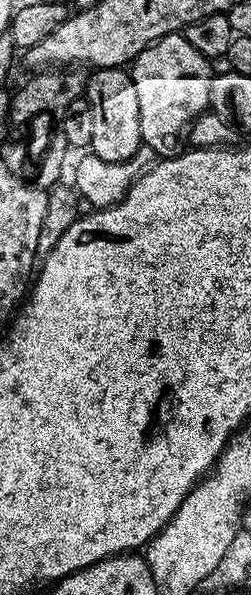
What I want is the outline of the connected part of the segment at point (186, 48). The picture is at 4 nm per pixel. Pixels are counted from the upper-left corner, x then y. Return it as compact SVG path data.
M182 32L170 33L139 52L129 72L137 87L137 107L141 111L141 139L160 158L180 152L179 136L188 132L192 121L208 112L213 76L212 62L196 51Z

